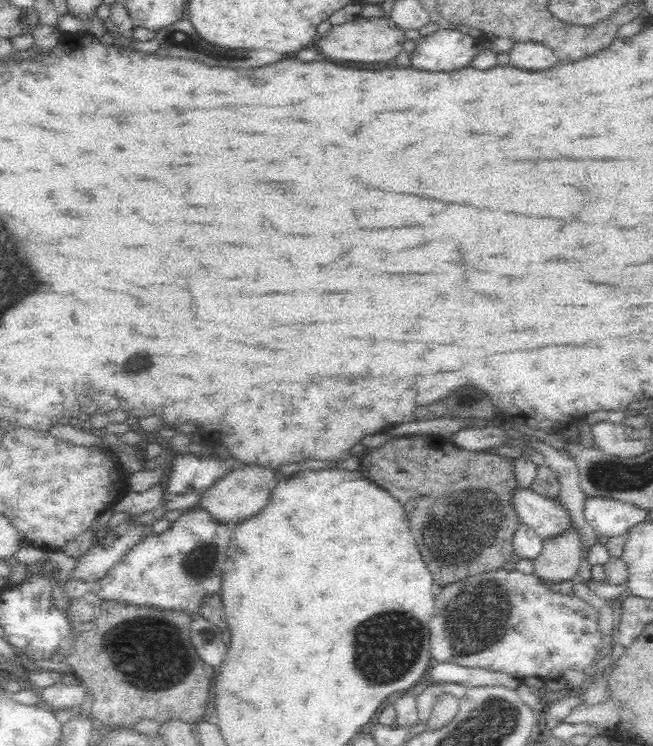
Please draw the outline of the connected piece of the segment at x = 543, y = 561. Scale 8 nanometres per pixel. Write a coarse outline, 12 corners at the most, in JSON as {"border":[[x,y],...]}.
{"border":[[576,531],[545,540],[533,575],[553,588],[578,574]]}

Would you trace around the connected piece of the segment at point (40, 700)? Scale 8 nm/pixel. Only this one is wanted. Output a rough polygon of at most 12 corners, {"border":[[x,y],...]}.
{"border":[[54,684],[35,702],[57,711],[87,706],[86,688]]}

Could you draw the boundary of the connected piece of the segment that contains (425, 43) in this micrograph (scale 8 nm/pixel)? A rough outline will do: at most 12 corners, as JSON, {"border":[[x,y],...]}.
{"border":[[442,26],[417,40],[414,68],[452,72],[470,66],[484,48]]}

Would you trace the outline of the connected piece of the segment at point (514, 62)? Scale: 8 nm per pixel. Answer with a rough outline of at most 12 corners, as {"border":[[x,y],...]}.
{"border":[[514,42],[510,65],[544,70],[559,62],[542,42]]}

